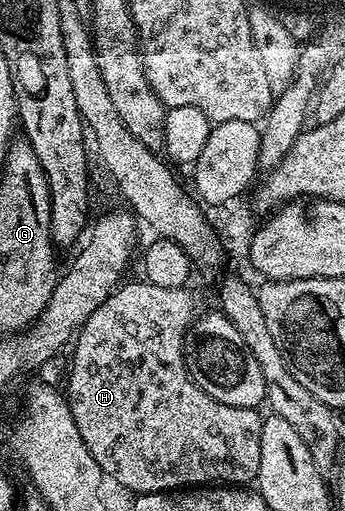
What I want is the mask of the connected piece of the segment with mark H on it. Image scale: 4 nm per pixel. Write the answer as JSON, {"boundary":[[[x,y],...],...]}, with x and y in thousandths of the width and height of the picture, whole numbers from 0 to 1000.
{"boundary":[[[417,550],[400,554],[354,552],[325,577],[252,620],[252,628],[217,658],[209,673],[212,712],[200,718],[200,765],[194,779],[206,816],[217,816],[217,832],[241,855],[241,871],[264,879],[264,894],[293,912],[296,932],[330,937],[351,953],[386,961],[397,969],[435,969],[464,961],[504,957],[559,957],[574,949],[722,949],[736,943],[751,926],[751,863],[757,861],[757,832],[762,812],[754,802],[730,796],[661,796],[623,777],[588,769],[565,746],[554,746],[548,724],[536,720],[536,659],[565,622],[559,611],[559,577],[536,562],[472,566],[464,558],[438,558]]]}

